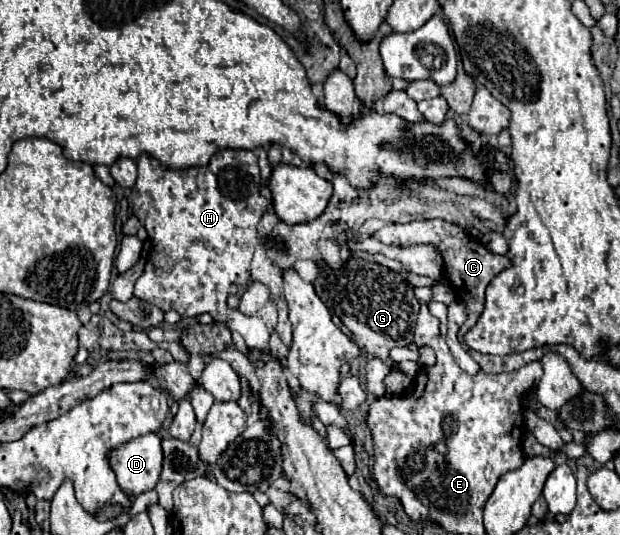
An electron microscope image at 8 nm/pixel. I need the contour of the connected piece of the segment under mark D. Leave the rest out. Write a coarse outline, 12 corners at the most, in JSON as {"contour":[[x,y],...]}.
{"contour":[[156,433],[110,451],[130,497],[158,483],[164,459]]}

